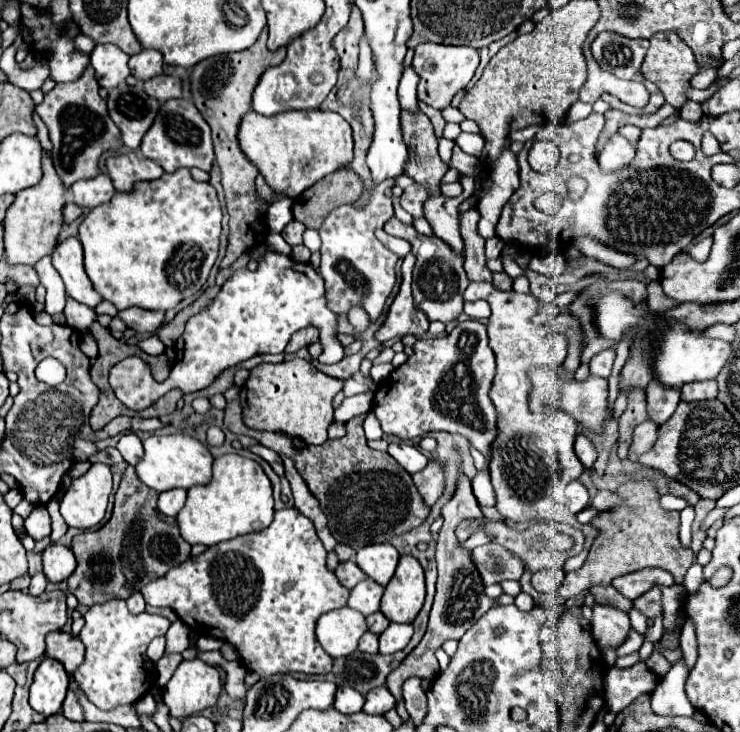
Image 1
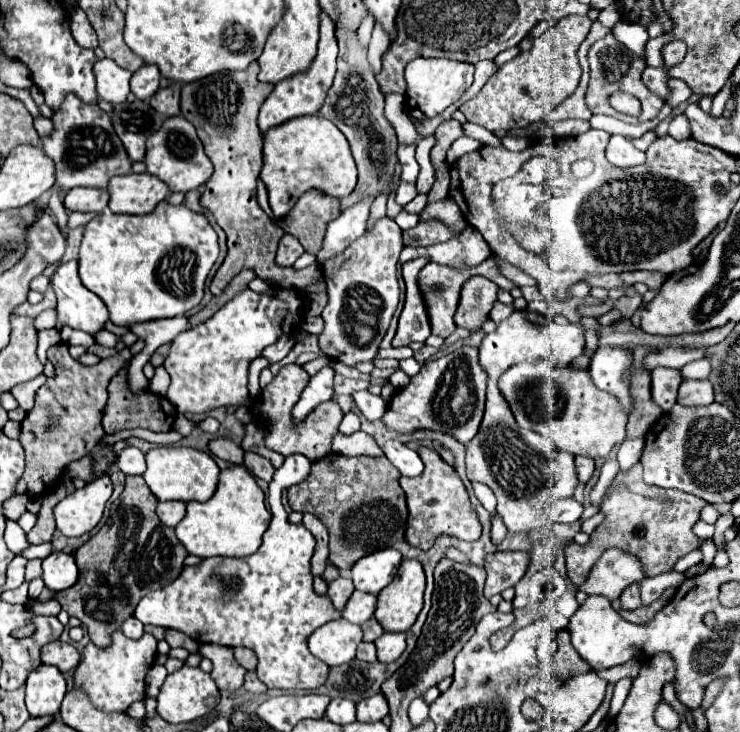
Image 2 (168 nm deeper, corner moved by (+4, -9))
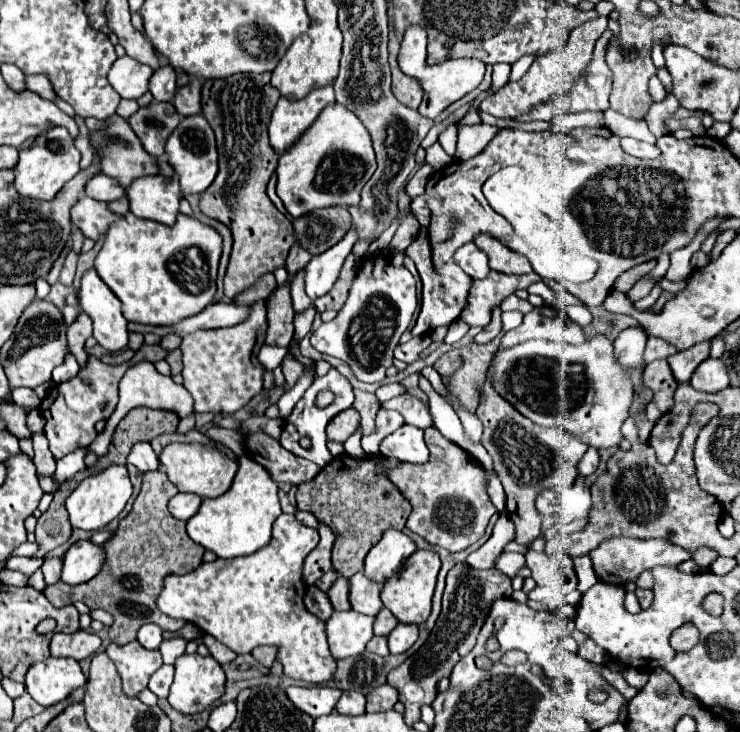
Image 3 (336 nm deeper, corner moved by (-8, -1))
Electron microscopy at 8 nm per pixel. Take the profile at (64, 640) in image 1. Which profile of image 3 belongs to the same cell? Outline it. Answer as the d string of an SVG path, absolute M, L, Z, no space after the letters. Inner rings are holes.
M84 629L76 633L54 633L50 641L50 653L54 657L72 657L76 661L82 661L90 655L94 655L100 649L100 637L96 633L88 633Z

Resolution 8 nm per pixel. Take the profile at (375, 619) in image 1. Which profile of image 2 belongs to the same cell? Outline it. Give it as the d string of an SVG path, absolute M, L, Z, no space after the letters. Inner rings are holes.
M372 617L372 619L368 619L364 625L362 625L362 631L364 631L364 641L376 641L382 633L384 633L384 629L380 627L380 623Z

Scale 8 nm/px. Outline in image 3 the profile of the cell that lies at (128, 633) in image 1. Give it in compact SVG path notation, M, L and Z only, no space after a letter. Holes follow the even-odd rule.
M130 641L122 647L110 643L106 647L106 655L116 665L122 679L122 691L128 697L138 697L138 693L148 687L150 675L162 665L160 651L146 649L138 641Z

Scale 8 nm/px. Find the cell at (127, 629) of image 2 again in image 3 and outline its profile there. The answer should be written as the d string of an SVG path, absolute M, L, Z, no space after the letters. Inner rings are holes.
M146 623L140 627L136 639L148 649L158 649L162 643L162 629L156 623Z

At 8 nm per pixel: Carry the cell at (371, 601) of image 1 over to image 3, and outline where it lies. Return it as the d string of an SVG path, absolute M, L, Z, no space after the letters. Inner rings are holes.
M364 573L350 577L350 603L352 609L364 615L376 615L382 609L380 585L372 583Z

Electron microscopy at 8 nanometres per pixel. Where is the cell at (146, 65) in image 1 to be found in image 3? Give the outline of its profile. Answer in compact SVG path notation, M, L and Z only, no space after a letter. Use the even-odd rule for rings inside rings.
M170 65L158 67L150 77L150 93L156 101L172 101L176 93L176 75Z

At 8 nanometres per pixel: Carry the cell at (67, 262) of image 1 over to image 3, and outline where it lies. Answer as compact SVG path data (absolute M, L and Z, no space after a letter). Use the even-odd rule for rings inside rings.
M94 269L84 271L80 279L78 299L82 311L94 323L94 339L112 353L126 349L128 321L122 315L120 301L116 299L116 295L112 295L110 287L104 287L104 283L100 283L100 277Z

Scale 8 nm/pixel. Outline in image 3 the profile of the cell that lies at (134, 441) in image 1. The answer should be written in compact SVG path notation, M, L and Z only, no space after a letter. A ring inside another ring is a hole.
M136 443L136 447L132 447L132 451L128 455L128 463L132 463L142 473L154 471L154 469L160 467L158 455L150 447L150 443Z

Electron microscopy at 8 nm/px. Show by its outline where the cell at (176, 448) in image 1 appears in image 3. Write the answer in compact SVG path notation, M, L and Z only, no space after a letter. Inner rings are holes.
M170 443L160 453L160 463L168 475L168 479L178 487L180 493L196 493L200 497L220 497L232 485L236 475L236 461L226 457L226 453L218 451L214 445L186 445L186 443Z

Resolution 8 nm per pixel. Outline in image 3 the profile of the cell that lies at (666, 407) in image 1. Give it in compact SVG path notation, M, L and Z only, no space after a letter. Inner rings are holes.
M704 341L704 343L696 343L692 345L690 349L684 349L672 357L668 357L668 365L674 373L674 379L682 385L682 383L688 383L694 369L704 361L708 359L708 351L710 351L710 341Z

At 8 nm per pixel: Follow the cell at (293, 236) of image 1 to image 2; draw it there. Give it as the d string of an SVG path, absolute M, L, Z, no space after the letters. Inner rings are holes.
M284 235L280 239L280 245L278 245L278 255L276 255L276 263L280 267L290 267L294 265L294 261L304 253L302 245L296 243L296 239L292 235Z

